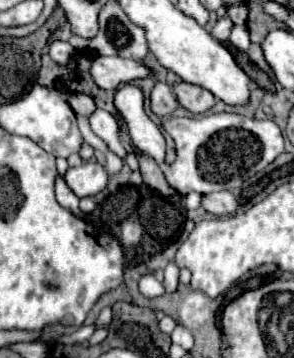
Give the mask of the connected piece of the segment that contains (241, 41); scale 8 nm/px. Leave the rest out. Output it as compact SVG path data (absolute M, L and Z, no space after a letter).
M235 25L231 29L231 45L235 45L239 51L247 51L249 49L249 31L243 25Z

